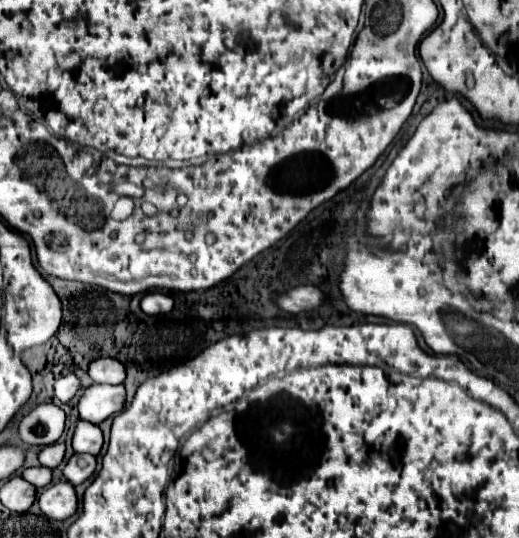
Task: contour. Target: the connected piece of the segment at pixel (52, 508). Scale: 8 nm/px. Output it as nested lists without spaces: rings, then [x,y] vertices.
[[[56,482],[42,490],[38,498],[38,506],[44,516],[50,520],[66,520],[78,508],[78,498],[74,486],[70,482]]]

